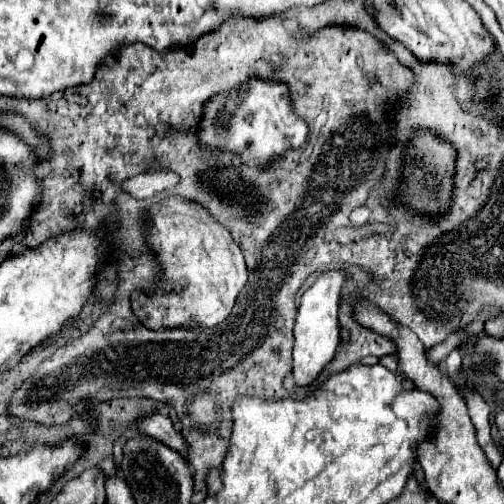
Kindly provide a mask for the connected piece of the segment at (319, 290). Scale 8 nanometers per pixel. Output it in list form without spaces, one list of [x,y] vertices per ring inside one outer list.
[[[325,271],[317,277],[317,281],[303,293],[297,321],[295,321],[295,357],[293,357],[293,377],[297,385],[309,387],[323,367],[333,359],[341,335],[339,335],[339,321],[337,321],[337,307],[339,307],[339,291],[345,271]]]

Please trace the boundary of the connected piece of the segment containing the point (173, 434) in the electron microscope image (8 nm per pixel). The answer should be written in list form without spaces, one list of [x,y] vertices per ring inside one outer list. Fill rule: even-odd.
[[[153,411],[141,419],[137,419],[137,427],[141,433],[159,439],[161,443],[173,447],[175,451],[179,451],[183,457],[187,455],[187,445],[185,439],[181,437],[181,433],[173,427],[173,421],[165,415],[161,415],[159,411]]]

